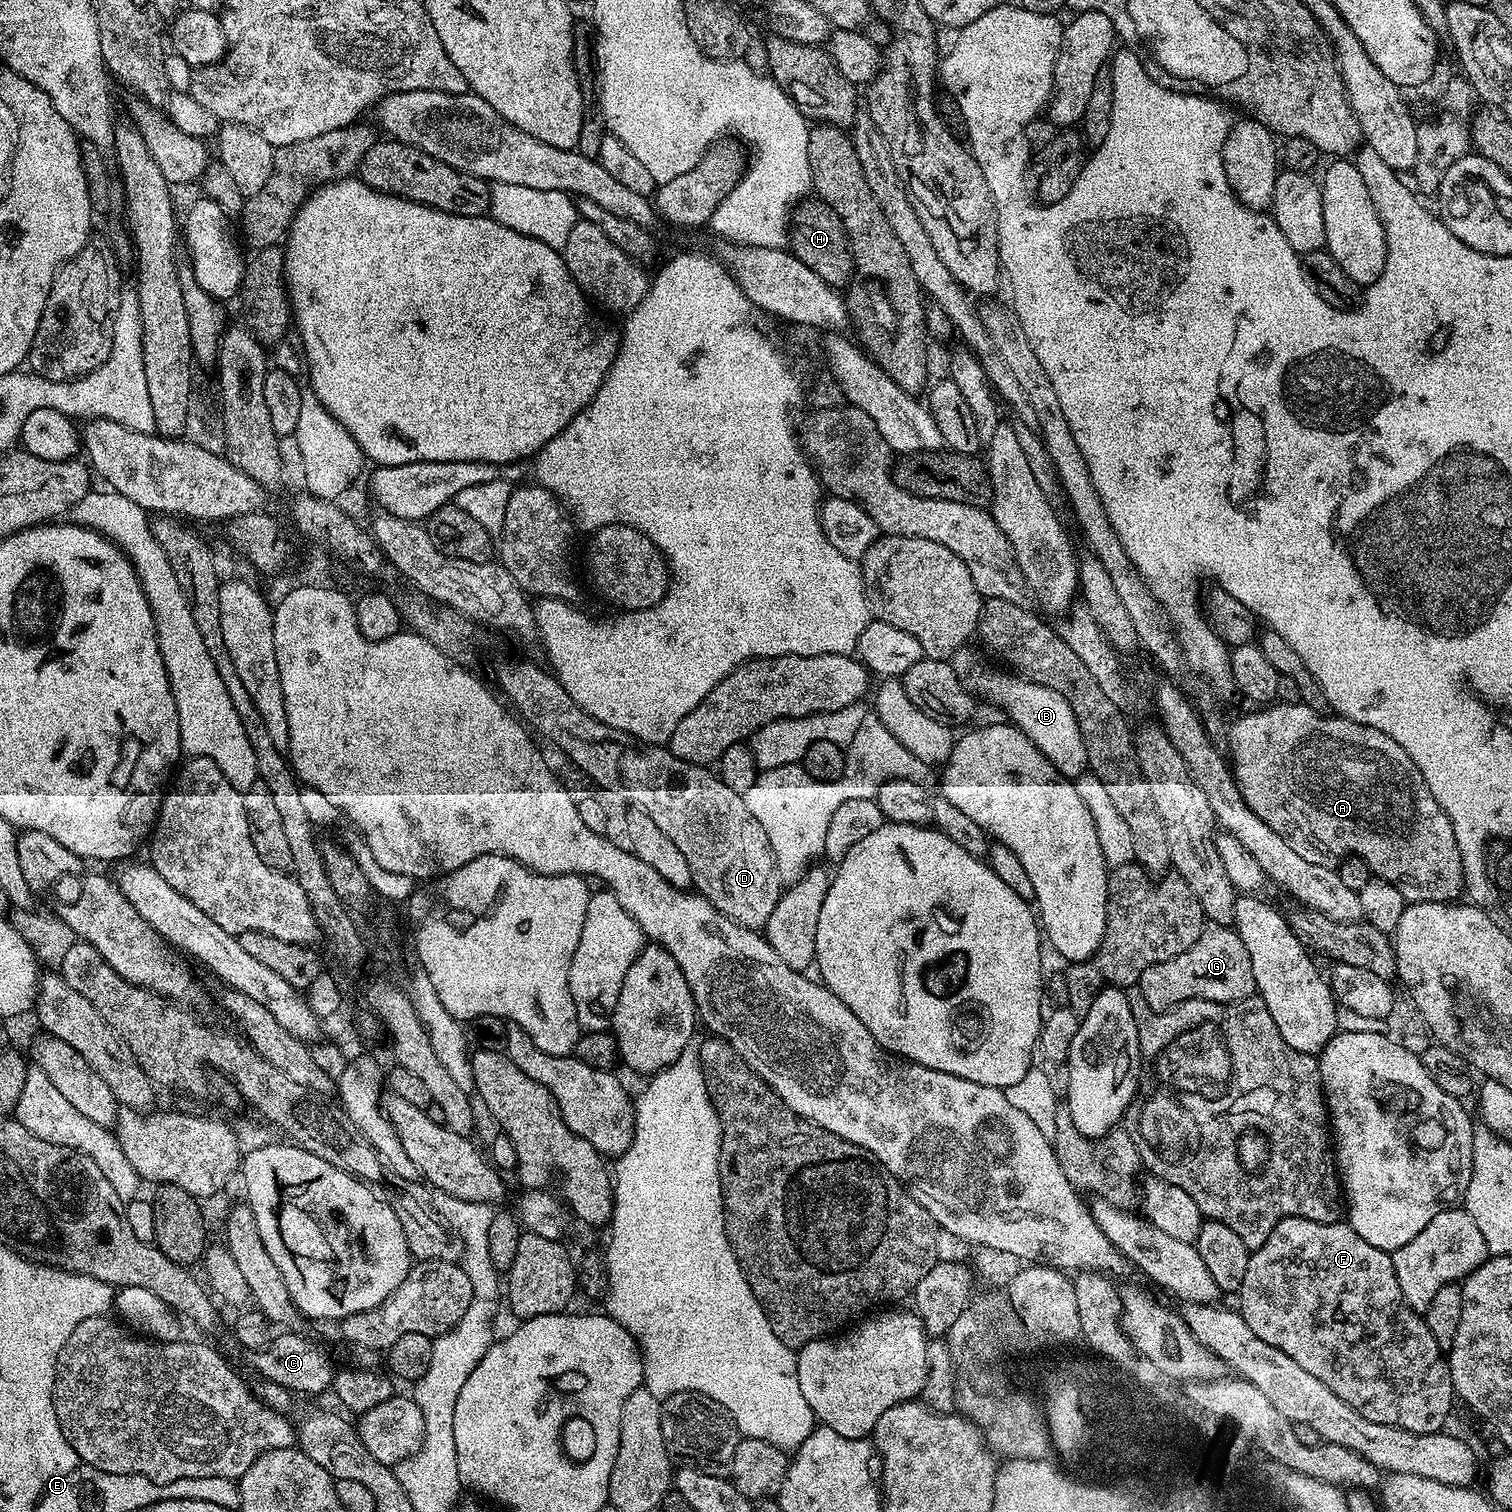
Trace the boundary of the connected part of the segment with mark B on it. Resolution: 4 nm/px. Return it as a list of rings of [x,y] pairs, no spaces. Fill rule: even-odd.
[[[961,650],[952,657],[952,669],[964,683],[964,687],[973,697],[989,700],[997,704],[1005,712],[1007,719],[1038,746],[1038,750],[1056,767],[1057,772],[1065,778],[1075,778],[1085,775],[1088,768],[1086,758],[1086,742],[1082,742],[1082,734],[1078,730],[1078,718],[1066,702],[1066,698],[1058,690],[1050,690],[1045,684],[1031,684],[1011,671],[999,672],[996,668],[987,668],[980,661],[976,652]]]

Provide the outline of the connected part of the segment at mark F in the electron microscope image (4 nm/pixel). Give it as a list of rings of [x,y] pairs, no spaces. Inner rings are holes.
[[[1301,1216],[1282,1218],[1282,1222],[1278,1222],[1278,1226],[1270,1230],[1270,1238],[1262,1242],[1257,1252],[1249,1255],[1246,1278],[1242,1278],[1238,1299],[1241,1318],[1246,1326],[1250,1326],[1250,1330],[1254,1330],[1254,1334],[1258,1334],[1258,1338],[1262,1338],[1262,1342],[1270,1342],[1270,1346],[1282,1350],[1282,1354],[1290,1354],[1290,1358],[1294,1358],[1294,1362],[1298,1362],[1302,1370],[1307,1370],[1309,1374],[1314,1374],[1314,1378],[1318,1378],[1318,1382],[1330,1386],[1330,1390],[1334,1390],[1334,1394],[1338,1394],[1342,1402],[1354,1406],[1354,1410],[1358,1410],[1362,1418],[1370,1418],[1370,1422],[1382,1422],[1382,1426],[1410,1430],[1414,1434],[1434,1434],[1445,1427],[1444,1423],[1452,1412],[1452,1400],[1454,1401],[1448,1361],[1442,1355],[1438,1342],[1434,1342],[1434,1334],[1430,1334],[1423,1315],[1415,1312],[1402,1298],[1402,1286],[1398,1286],[1398,1274],[1394,1274],[1392,1253],[1378,1250],[1378,1246],[1370,1246],[1370,1242],[1366,1242],[1366,1238],[1362,1238],[1362,1234],[1358,1234],[1351,1224],[1323,1224]]]

